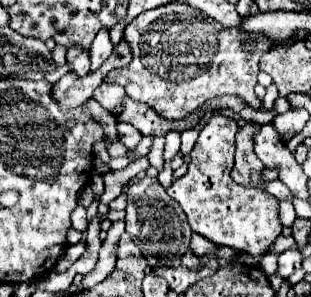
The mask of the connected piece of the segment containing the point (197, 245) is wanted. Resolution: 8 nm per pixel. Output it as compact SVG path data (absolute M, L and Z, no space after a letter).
M192 234L192 242L190 242L190 250L192 252L196 252L198 256L204 256L204 254L210 254L210 252L214 252L216 248L220 248L220 246L216 246L216 244L212 244L210 240L204 240L204 236L200 236L200 234Z

